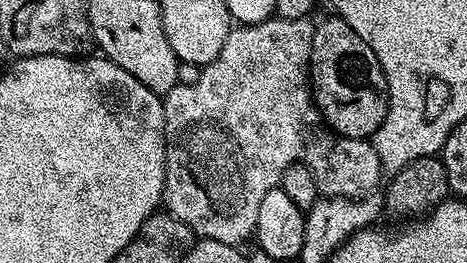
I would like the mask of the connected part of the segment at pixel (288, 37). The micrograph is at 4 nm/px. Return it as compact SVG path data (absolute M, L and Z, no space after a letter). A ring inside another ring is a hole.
M271 18L259 24L231 27L228 42L220 49L220 54L212 63L205 65L202 72L191 84L180 82L171 92L165 93L162 105L164 106L164 130L166 131L166 185L162 191L165 211L169 212L180 222L184 222L193 231L195 237L201 239L215 239L217 242L230 243L237 246L244 245L246 239L254 236L256 214L260 214L260 202L268 190L279 187L284 170L290 164L306 164L312 170L312 178L316 178L319 193L326 198L366 198L370 191L378 184L378 179L384 176L382 163L376 154L373 143L369 139L353 140L347 136L340 136L326 127L326 121L314 102L314 94L310 83L310 55L312 54L312 38L316 27L315 21L279 20Z

